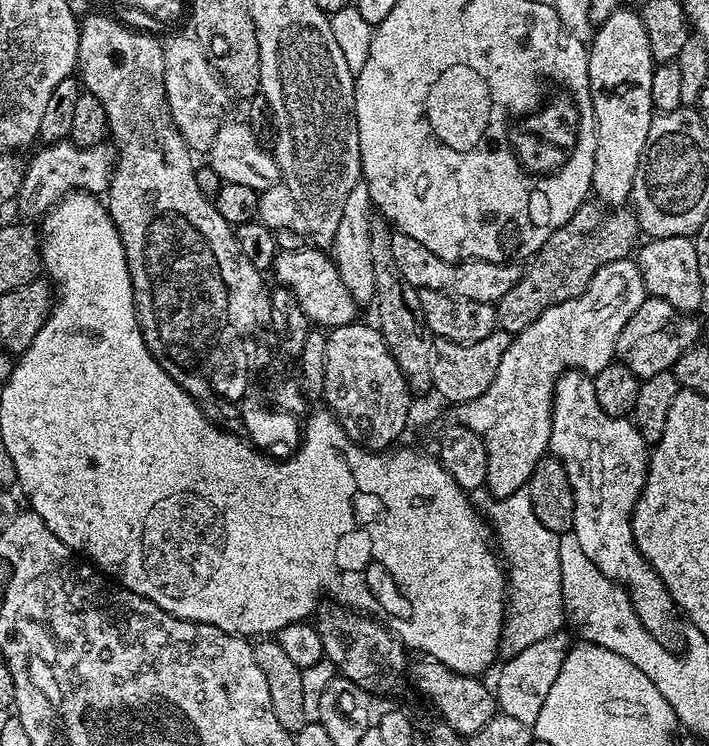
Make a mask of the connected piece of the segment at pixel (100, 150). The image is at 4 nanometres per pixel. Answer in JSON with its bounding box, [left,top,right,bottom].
[18,139,114,217]

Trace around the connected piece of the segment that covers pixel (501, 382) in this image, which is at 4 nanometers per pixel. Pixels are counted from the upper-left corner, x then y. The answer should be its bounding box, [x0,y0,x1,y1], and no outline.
[455,259,645,496]

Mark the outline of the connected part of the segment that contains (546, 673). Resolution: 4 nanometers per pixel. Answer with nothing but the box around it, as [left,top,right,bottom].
[494,630,572,727]

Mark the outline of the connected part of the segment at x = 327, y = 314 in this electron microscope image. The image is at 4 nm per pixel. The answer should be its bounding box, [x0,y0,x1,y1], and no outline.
[271,246,357,330]

